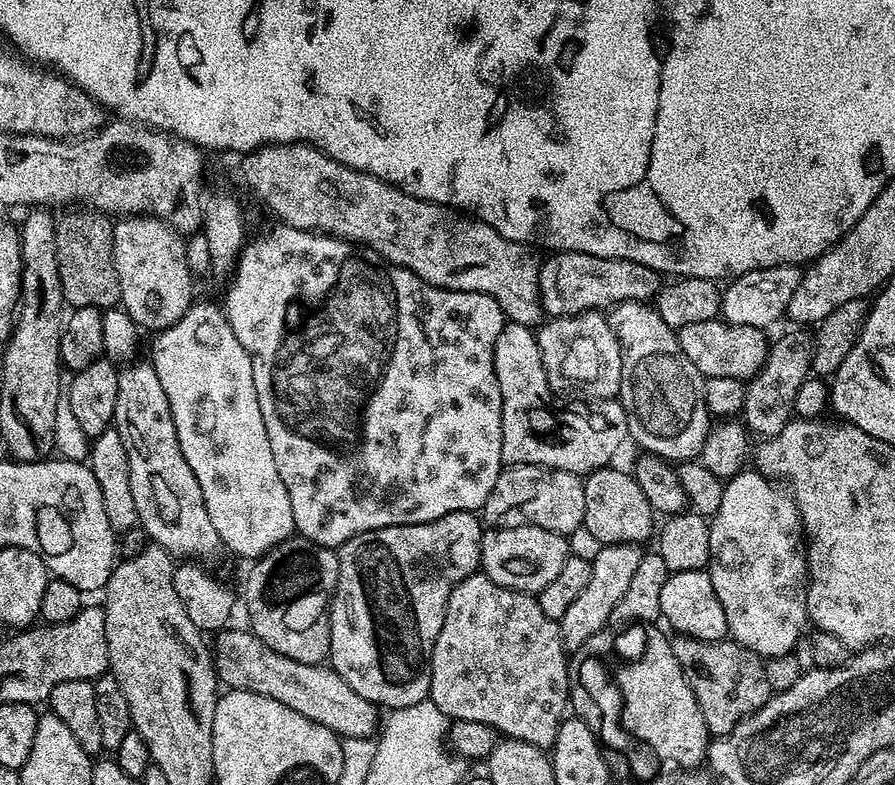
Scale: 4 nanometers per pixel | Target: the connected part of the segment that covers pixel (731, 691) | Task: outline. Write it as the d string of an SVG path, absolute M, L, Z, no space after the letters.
M676 634L671 637L671 642L674 658L678 658L678 666L682 666L686 682L690 682L694 698L698 698L709 737L730 734L738 722L757 712L774 695L770 682L766 682L764 660L735 640L695 640Z

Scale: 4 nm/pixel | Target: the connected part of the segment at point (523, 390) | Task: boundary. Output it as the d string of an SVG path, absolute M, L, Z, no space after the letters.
M511 322L505 323L504 329L498 334L498 342L494 342L494 370L496 371L496 377L498 378L498 386L502 390L502 458L505 465L511 466L514 464L537 464L543 468L557 468L558 470L566 470L567 472L575 472L577 474L587 474L593 472L596 468L602 468L613 463L612 460L616 456L616 451L623 446L624 440L629 439L628 435L628 423L626 418L619 412L612 412L608 416L608 421L605 422L601 428L595 428L586 417L580 412L568 412L564 413L562 409L556 408L556 404L552 401L554 396L554 389L548 385L548 379L546 378L546 370L544 369L544 363L542 362L542 354L538 350L538 342L536 341L536 332L532 328L527 328L521 324L513 324Z

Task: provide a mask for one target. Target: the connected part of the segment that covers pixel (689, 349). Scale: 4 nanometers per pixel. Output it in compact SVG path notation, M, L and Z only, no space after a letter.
M723 318L682 326L676 334L682 354L698 366L705 378L738 378L745 382L758 375L767 360L770 340L764 336L765 329L729 324Z

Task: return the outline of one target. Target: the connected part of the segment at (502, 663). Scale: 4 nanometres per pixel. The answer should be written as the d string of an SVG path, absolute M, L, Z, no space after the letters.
M483 574L468 576L450 594L450 602L446 606L446 618L442 622L442 630L438 630L438 638L434 642L432 651L432 673L428 694L435 706L438 706L442 714L448 716L452 722L465 720L485 724L490 726L493 732L503 734L509 740L530 742L534 746L548 750L556 741L561 720L565 719L564 707L570 704L570 664L568 668L568 660L564 655L566 655L566 649L564 639L560 636L559 623L546 618L546 614L542 614L542 606L535 595L515 592L514 589L506 586L498 586L498 582L494 582L489 576Z

